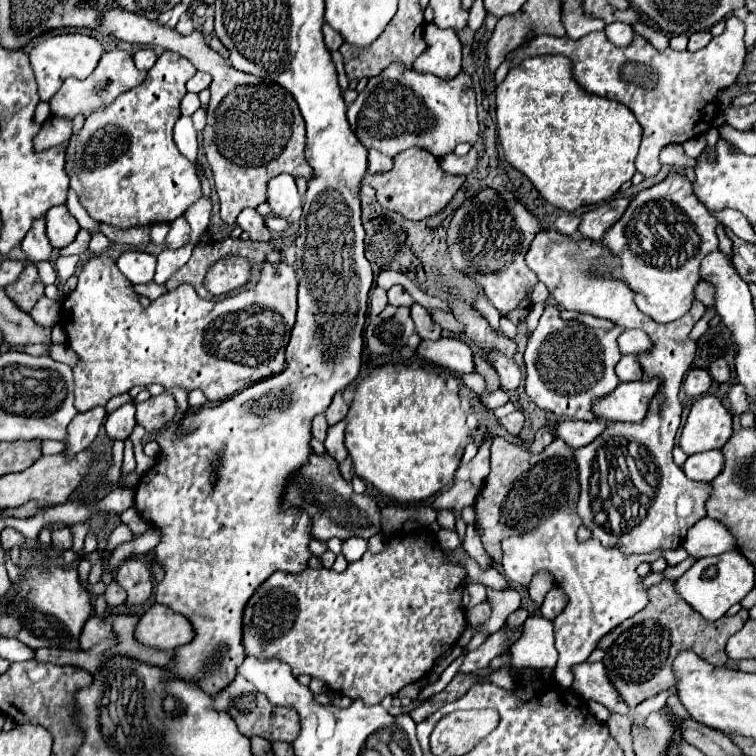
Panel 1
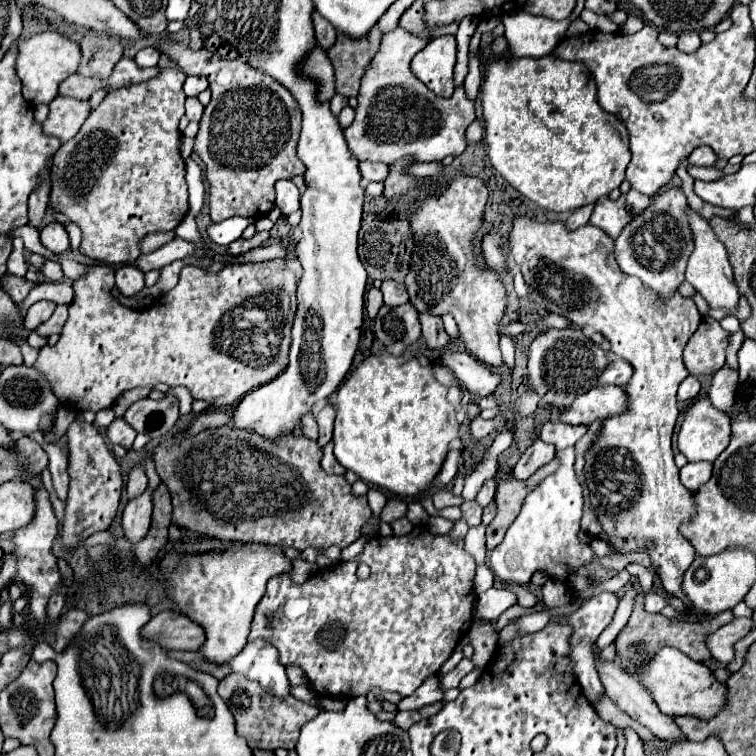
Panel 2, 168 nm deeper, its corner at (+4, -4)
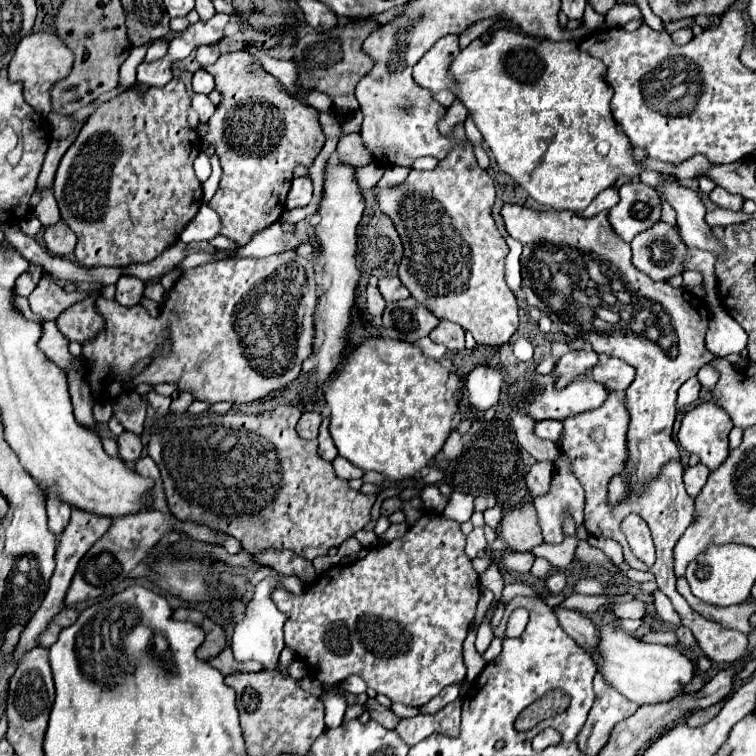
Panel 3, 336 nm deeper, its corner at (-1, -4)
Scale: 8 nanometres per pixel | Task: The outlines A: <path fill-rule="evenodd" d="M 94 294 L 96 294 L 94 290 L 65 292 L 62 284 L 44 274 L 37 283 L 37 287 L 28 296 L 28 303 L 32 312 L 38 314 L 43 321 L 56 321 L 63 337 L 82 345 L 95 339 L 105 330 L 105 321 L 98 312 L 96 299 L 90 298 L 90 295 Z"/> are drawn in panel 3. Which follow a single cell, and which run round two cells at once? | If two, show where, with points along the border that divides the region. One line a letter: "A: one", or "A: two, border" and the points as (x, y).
A: two, border (89, 297), (86, 296), (82, 300), (73, 303), (56, 320)

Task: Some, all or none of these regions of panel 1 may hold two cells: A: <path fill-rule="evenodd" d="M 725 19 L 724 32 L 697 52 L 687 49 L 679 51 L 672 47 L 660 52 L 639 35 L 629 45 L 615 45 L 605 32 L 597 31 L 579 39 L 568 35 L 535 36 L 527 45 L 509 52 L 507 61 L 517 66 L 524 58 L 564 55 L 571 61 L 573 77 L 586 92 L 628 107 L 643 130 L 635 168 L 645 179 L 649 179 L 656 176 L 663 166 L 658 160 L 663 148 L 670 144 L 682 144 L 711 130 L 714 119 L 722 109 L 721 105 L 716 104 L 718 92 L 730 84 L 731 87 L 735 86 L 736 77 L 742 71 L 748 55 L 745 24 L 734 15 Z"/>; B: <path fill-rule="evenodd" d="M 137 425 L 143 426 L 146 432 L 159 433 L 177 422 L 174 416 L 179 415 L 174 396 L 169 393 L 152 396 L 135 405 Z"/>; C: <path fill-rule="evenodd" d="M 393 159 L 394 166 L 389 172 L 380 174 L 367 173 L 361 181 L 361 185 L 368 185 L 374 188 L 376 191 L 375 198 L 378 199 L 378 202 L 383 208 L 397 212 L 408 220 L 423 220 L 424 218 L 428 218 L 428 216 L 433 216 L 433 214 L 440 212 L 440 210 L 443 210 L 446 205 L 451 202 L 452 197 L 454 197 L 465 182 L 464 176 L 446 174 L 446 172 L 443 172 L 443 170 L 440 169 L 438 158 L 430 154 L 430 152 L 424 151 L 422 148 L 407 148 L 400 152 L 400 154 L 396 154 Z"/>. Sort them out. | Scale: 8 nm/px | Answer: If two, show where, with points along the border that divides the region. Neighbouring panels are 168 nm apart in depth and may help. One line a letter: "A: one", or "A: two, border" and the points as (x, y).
A: one
B: one
C: one

